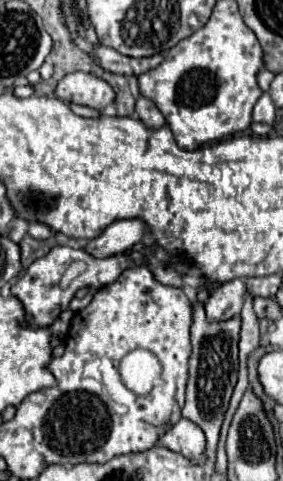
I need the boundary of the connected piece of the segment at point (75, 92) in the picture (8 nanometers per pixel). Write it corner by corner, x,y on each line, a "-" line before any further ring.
84,71
68,73
56,85
54,95
66,103
86,105
96,111
102,111
104,107
112,105
116,99
114,89
104,79
98,79
98,77
84,73

